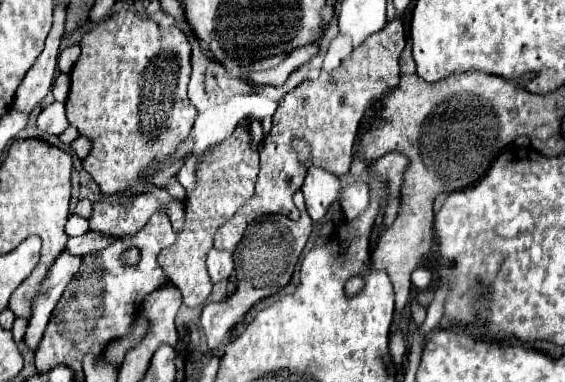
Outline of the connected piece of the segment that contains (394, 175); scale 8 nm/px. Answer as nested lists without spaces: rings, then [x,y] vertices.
[[[398,151],[388,153],[388,155],[384,155],[372,163],[374,177],[386,179],[390,183],[390,197],[388,197],[388,205],[384,211],[384,225],[386,227],[396,219],[398,201],[400,201],[400,187],[402,187],[404,171],[406,171],[408,163],[410,163],[410,159]]]

